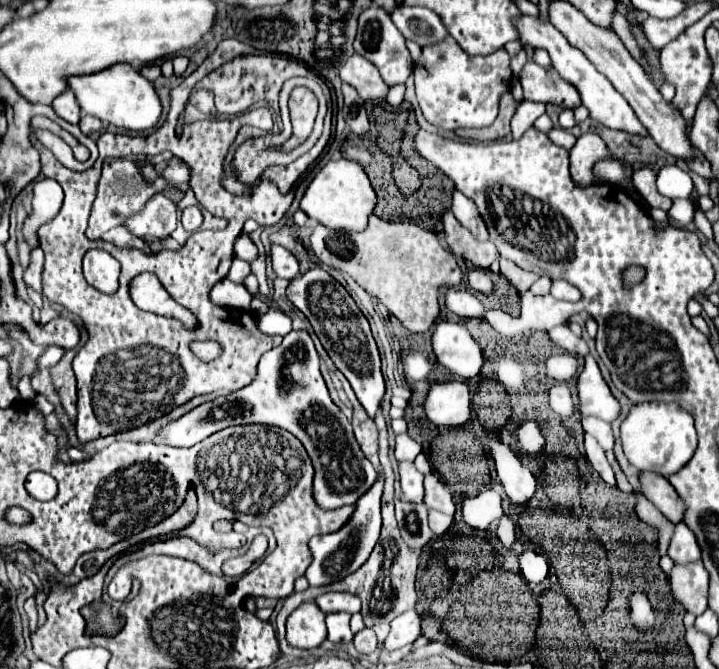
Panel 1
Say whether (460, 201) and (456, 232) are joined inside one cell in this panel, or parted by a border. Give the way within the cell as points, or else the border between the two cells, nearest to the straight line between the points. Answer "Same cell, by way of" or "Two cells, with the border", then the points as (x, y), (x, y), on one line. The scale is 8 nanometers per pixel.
Two cells, with the border (450, 209), (453, 211), (455, 218), (458, 218), (459, 222), (462, 222), (463, 226), (466, 226), (479, 240), (488, 240)

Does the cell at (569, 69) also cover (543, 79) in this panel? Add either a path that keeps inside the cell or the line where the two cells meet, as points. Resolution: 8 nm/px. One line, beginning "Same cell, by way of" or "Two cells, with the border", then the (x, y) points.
Two cells, with the border (551, 68), (555, 69), (560, 74), (560, 77), (563, 78), (563, 80), (566, 80), (571, 86), (574, 86), (576, 93), (579, 93), (581, 105)

